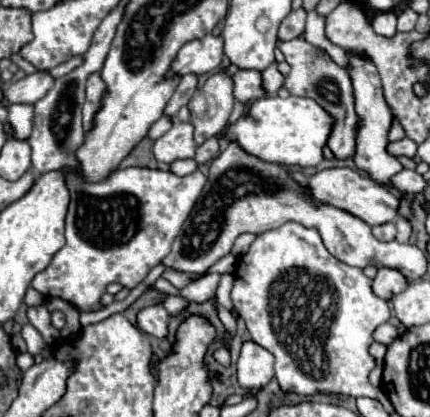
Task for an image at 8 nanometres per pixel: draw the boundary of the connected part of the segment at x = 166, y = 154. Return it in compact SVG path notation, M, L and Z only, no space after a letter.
M174 122L172 128L156 140L154 144L154 156L158 162L172 164L180 158L194 158L196 152L194 142L194 126L188 122Z

